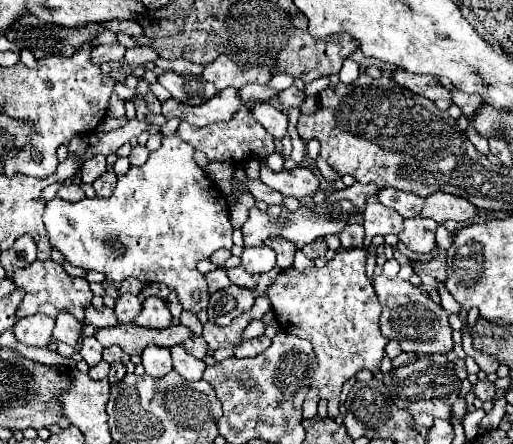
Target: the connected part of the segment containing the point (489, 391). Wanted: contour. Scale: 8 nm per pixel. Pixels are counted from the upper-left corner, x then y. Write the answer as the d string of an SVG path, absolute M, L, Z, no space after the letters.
M479 381L475 387L473 387L475 395L479 401L493 401L495 399L495 385L491 381Z

